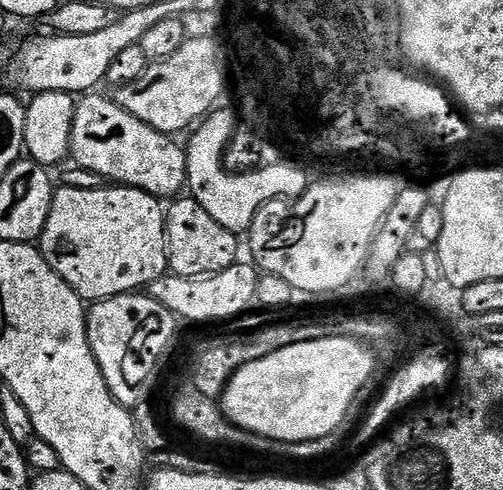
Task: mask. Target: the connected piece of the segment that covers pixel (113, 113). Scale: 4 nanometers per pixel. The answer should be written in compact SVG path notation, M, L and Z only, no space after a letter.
M92 92L77 101L72 125L71 161L77 167L98 173L109 183L135 186L161 200L175 199L185 189L188 180L185 147L181 143L179 146L175 137L150 128L123 110L111 97L99 98L98 95Z

